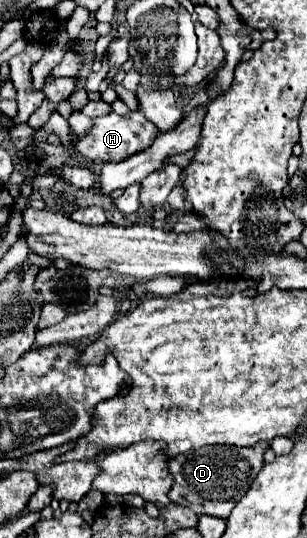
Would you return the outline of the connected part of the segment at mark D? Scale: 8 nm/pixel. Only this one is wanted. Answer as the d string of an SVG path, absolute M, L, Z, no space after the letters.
M257 442L247 448L237 446L205 446L199 450L191 450L169 458L169 474L173 478L173 486L169 490L169 500L191 508L197 516L209 514L227 520L233 506L239 502L241 496L249 490L257 470L263 466L263 452L269 442Z

